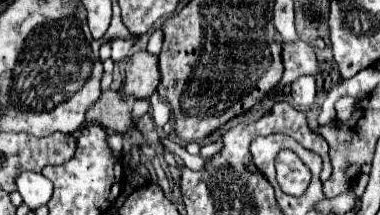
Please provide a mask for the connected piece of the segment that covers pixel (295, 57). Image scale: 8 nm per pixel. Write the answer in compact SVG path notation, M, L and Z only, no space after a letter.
M304 40L282 42L282 64L284 64L284 76L280 82L282 86L288 86L298 76L316 76L318 72L314 50Z

